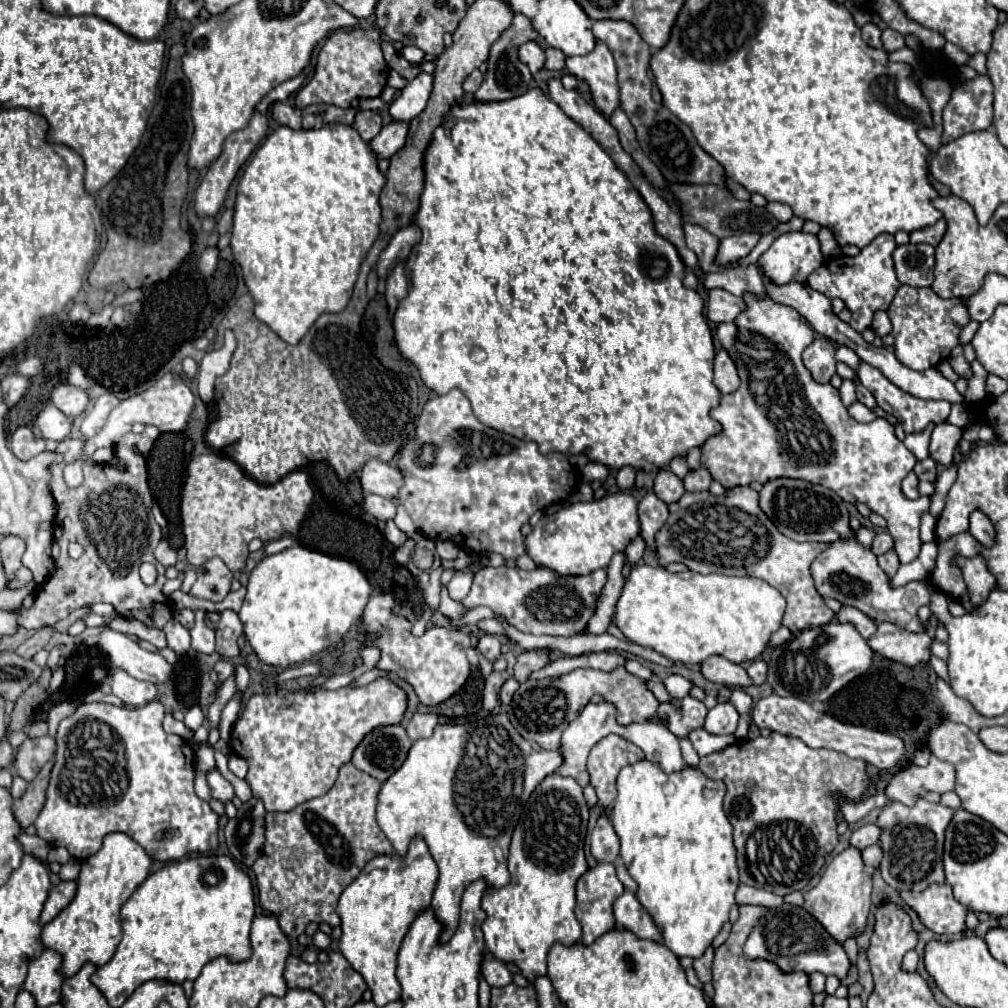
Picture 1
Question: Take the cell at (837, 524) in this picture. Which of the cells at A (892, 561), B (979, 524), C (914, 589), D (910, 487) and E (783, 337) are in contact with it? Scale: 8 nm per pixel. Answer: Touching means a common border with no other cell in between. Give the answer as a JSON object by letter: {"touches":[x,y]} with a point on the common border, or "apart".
{"A":"apart","B":"apart","C":{"touches":[840,539]},"D":"apart","E":{"touches":[811,483]}}

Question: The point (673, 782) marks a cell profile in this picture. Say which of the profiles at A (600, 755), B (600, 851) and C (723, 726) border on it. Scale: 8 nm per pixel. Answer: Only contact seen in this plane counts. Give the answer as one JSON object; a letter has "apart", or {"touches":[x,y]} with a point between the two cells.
{"A":{"touches":[617,778]},"B":{"touches":[616,834]},"C":"apart"}

